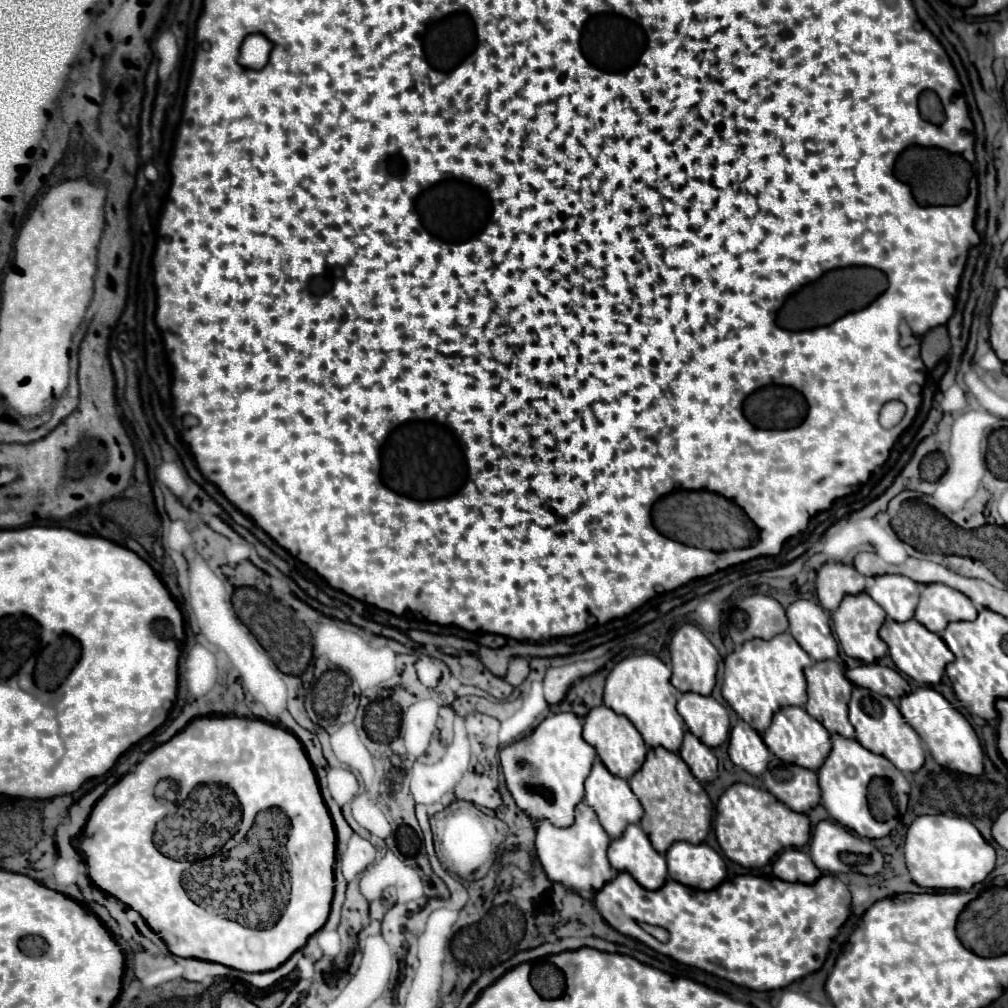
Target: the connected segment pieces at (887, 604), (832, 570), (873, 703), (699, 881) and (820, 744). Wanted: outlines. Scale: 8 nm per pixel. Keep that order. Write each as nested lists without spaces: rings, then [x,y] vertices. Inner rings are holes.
[[[900,574],[874,576],[874,584],[866,588],[870,598],[878,602],[896,622],[908,622],[918,606],[918,584]]]
[[[824,564],[816,578],[818,600],[828,612],[834,612],[844,596],[864,592],[864,580],[866,578],[854,566]]]
[[[854,686],[852,700],[850,700],[850,722],[856,730],[856,740],[870,752],[888,758],[898,770],[916,772],[922,768],[922,764],[924,764],[922,740],[914,732],[914,728],[910,728],[910,724],[906,724],[904,716],[898,712],[898,704],[892,698]]]
[[[674,842],[664,856],[668,862],[668,876],[684,886],[714,890],[726,878],[722,856],[708,844]]]
[[[800,706],[782,708],[774,716],[770,728],[764,732],[764,742],[770,748],[770,752],[776,754],[780,760],[786,760],[790,764],[798,764],[798,766],[810,768],[810,770],[818,770],[824,764],[824,760],[832,748],[828,730]]]

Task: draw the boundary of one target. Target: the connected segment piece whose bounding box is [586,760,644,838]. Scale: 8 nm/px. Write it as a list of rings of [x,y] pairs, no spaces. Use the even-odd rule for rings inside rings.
[[[600,760],[594,762],[592,772],[586,780],[586,802],[598,814],[598,820],[600,820],[600,824],[604,826],[604,830],[610,838],[622,836],[622,832],[626,830],[626,824],[638,824],[642,814],[644,814],[642,804],[638,802],[638,798],[630,790],[628,782],[618,778],[618,776],[612,776]]]

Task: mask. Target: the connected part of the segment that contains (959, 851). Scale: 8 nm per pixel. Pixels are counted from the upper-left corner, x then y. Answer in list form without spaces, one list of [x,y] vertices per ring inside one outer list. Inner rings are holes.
[[[918,816],[908,832],[904,858],[910,878],[922,888],[942,888],[942,890],[970,890],[974,884],[982,882],[996,864],[994,848],[982,838],[976,826],[960,816]]]

